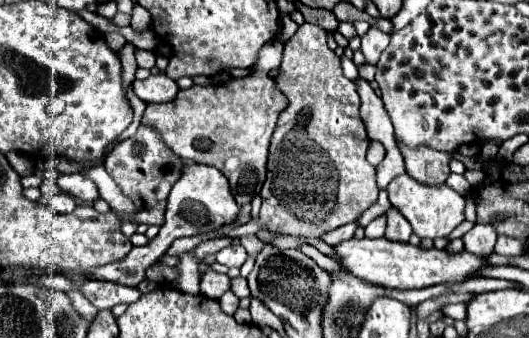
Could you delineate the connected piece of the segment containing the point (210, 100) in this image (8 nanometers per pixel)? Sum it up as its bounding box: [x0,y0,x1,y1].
[142,39,286,205]

